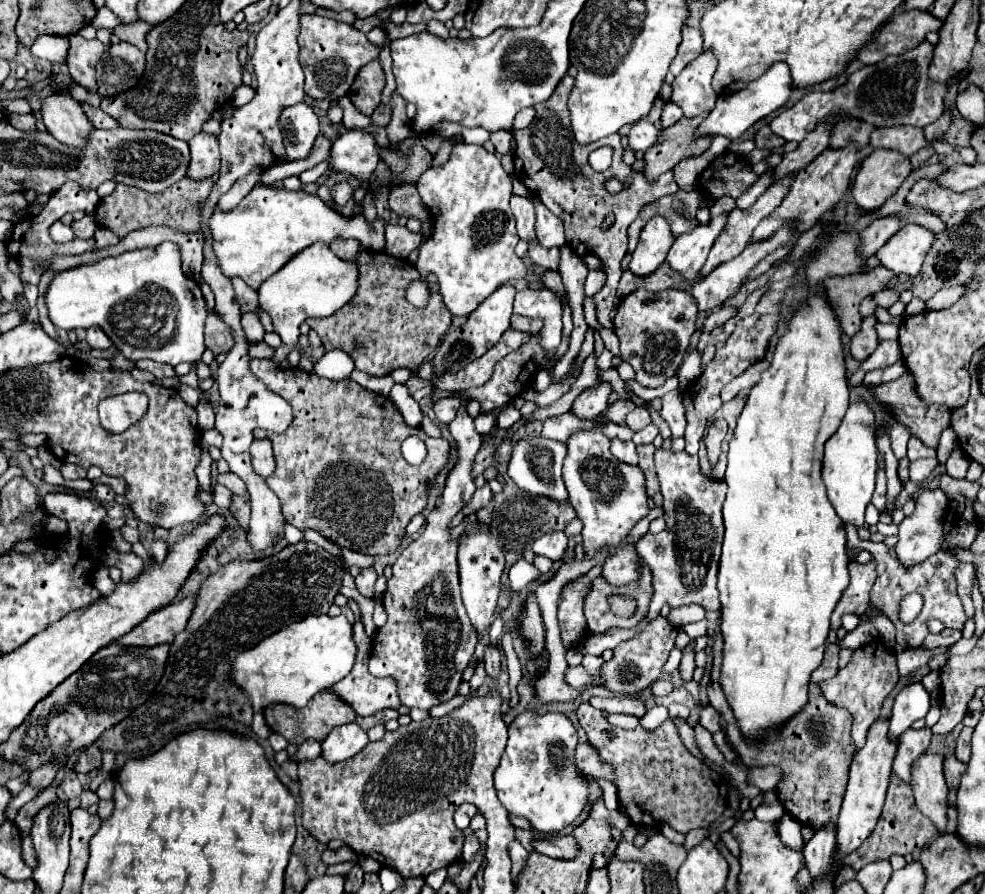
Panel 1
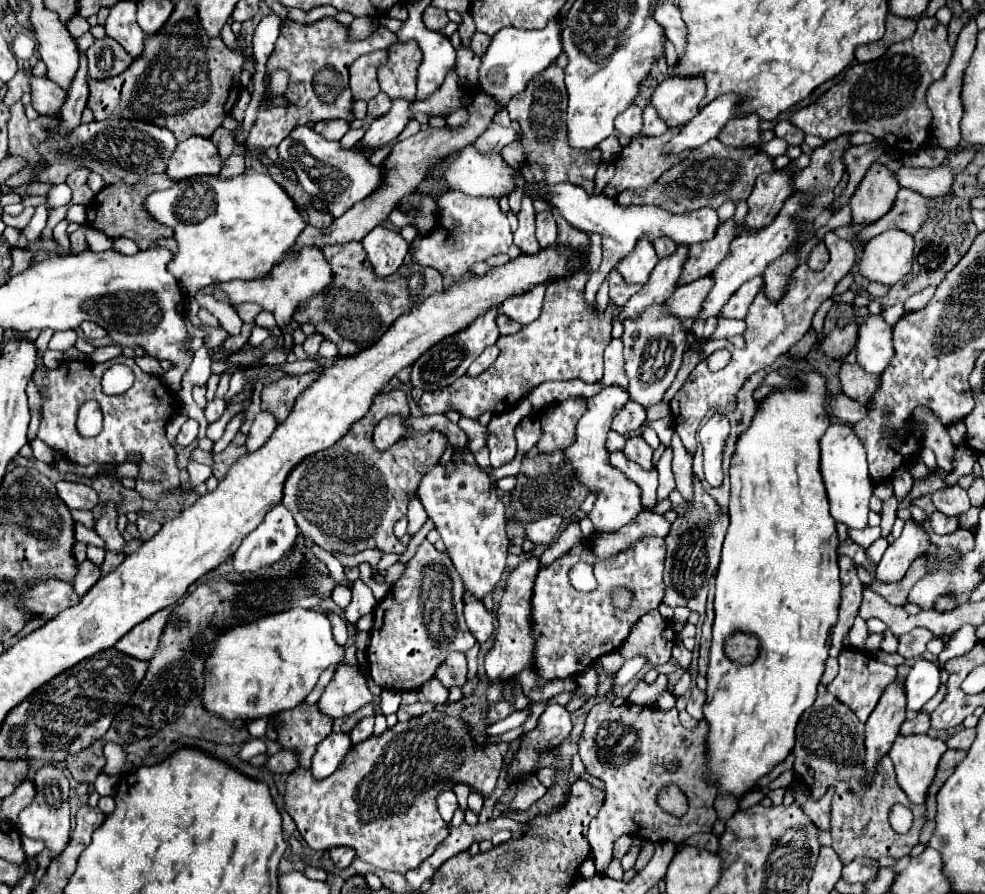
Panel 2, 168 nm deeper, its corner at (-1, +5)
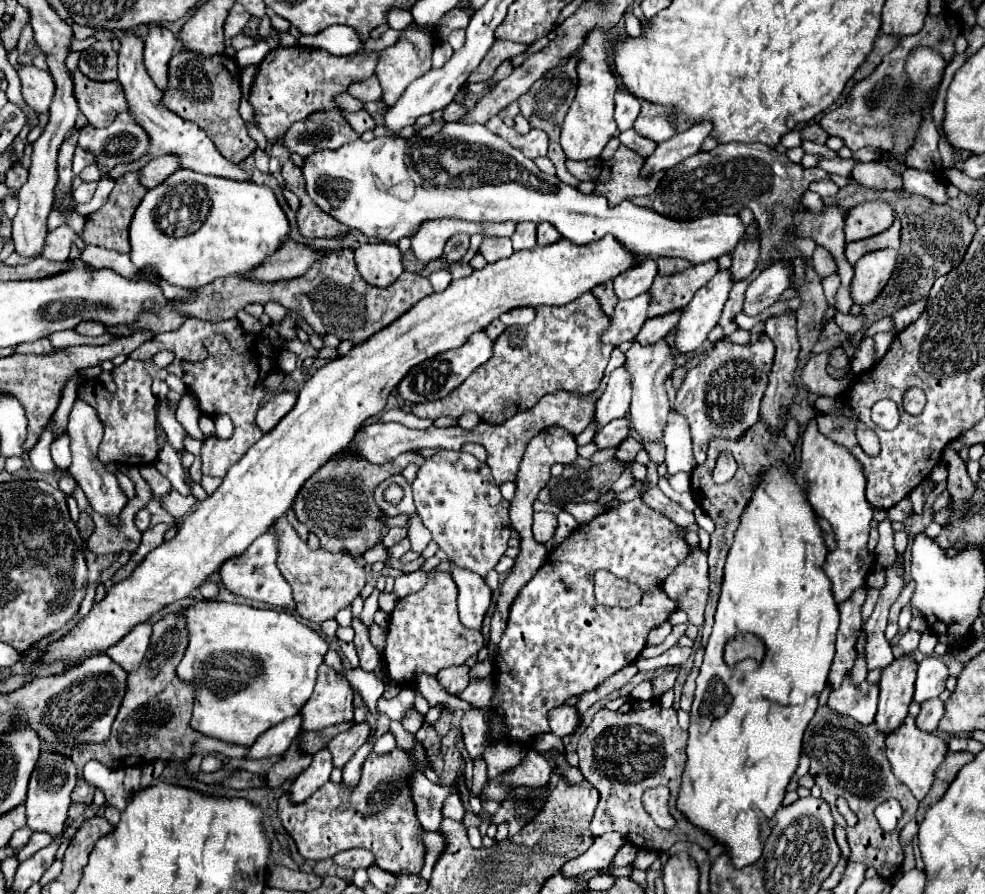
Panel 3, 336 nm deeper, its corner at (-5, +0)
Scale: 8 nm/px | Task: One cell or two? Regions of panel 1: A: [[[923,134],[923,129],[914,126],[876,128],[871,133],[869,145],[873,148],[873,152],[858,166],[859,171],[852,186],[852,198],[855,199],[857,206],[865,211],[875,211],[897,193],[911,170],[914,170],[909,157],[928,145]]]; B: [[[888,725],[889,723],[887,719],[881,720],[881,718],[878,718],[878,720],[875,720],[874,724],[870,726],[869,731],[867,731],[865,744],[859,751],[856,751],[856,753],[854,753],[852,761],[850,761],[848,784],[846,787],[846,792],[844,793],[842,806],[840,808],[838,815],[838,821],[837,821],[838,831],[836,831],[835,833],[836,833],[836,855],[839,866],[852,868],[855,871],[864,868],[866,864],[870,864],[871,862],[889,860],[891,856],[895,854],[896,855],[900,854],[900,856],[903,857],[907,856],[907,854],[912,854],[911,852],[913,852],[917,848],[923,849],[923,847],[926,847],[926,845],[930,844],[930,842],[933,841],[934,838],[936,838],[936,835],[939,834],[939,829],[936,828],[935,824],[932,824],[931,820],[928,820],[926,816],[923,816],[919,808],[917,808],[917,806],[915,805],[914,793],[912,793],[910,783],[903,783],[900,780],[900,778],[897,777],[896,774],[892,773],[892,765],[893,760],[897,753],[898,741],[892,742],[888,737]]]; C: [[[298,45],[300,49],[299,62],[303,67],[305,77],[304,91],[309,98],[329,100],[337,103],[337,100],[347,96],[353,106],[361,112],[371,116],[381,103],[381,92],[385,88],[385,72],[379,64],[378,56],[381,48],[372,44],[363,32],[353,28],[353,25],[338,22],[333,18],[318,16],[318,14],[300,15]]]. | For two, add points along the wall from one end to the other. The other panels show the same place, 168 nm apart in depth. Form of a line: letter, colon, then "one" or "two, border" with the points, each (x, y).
A: two, border (873, 149), (894, 149), (908, 157)
B: two, border (892, 773), (872, 832), (855, 849), (837, 857)
C: two, border (377, 59), (371, 59), (356, 73), (346, 95)

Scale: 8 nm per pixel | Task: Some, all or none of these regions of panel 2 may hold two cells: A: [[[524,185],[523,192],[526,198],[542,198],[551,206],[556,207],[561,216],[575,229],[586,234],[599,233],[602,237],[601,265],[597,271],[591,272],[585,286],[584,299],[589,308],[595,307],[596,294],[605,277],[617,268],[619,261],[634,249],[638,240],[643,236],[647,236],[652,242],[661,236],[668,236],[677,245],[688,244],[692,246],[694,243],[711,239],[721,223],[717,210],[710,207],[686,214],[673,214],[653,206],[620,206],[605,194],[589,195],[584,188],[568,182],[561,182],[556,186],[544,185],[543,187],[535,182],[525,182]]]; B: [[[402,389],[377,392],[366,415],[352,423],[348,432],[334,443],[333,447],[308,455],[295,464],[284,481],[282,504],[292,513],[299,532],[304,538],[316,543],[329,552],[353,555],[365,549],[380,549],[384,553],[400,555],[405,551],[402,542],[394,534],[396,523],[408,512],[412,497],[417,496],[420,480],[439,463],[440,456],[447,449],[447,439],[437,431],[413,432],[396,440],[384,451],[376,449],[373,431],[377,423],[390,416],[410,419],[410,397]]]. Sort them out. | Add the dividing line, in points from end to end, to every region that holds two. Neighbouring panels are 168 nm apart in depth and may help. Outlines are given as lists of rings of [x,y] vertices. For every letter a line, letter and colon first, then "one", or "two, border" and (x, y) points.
A: one
B: one

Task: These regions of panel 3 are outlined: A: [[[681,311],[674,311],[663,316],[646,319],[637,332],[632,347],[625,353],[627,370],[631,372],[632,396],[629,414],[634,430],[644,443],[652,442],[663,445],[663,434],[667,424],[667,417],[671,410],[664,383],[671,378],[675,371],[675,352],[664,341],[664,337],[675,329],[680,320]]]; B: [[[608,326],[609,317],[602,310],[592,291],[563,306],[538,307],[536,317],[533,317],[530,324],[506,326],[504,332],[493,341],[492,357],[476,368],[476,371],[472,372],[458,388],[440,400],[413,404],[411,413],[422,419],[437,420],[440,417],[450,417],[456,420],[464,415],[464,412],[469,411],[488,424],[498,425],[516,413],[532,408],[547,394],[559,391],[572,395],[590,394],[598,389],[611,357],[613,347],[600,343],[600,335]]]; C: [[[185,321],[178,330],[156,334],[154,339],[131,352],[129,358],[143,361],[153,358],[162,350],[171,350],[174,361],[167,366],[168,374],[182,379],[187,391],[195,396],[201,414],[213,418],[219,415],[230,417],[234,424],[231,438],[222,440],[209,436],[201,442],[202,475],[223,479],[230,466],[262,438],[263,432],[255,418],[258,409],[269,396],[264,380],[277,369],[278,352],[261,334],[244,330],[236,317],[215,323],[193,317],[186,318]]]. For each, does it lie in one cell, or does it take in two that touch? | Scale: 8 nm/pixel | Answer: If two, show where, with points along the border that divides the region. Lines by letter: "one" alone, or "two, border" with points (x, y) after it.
A: two, border (663, 339), (647, 345), (634, 341)
B: one
C: one

